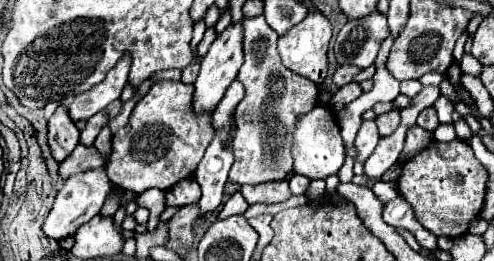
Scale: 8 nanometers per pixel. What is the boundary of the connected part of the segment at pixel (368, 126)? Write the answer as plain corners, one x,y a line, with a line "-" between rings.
364,120
360,130
358,130
356,142
354,142
354,146
356,146
356,160
358,162
366,162
366,158
370,158
370,154
376,150
378,140
380,140
380,134
378,134
376,122
374,120

